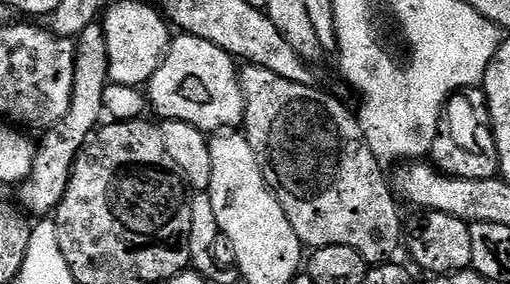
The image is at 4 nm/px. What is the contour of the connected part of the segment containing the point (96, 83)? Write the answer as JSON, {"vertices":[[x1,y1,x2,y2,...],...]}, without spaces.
{"vertices":[[101,23,88,26,74,40,74,81,72,82,72,102,68,114,60,118,51,128,41,133,42,141,37,141,34,150,34,165,30,177,17,185,17,203,27,213,42,218,53,213,68,190,70,175,76,158,86,147,86,141,94,135,104,116,104,90,110,84,110,37]]}

